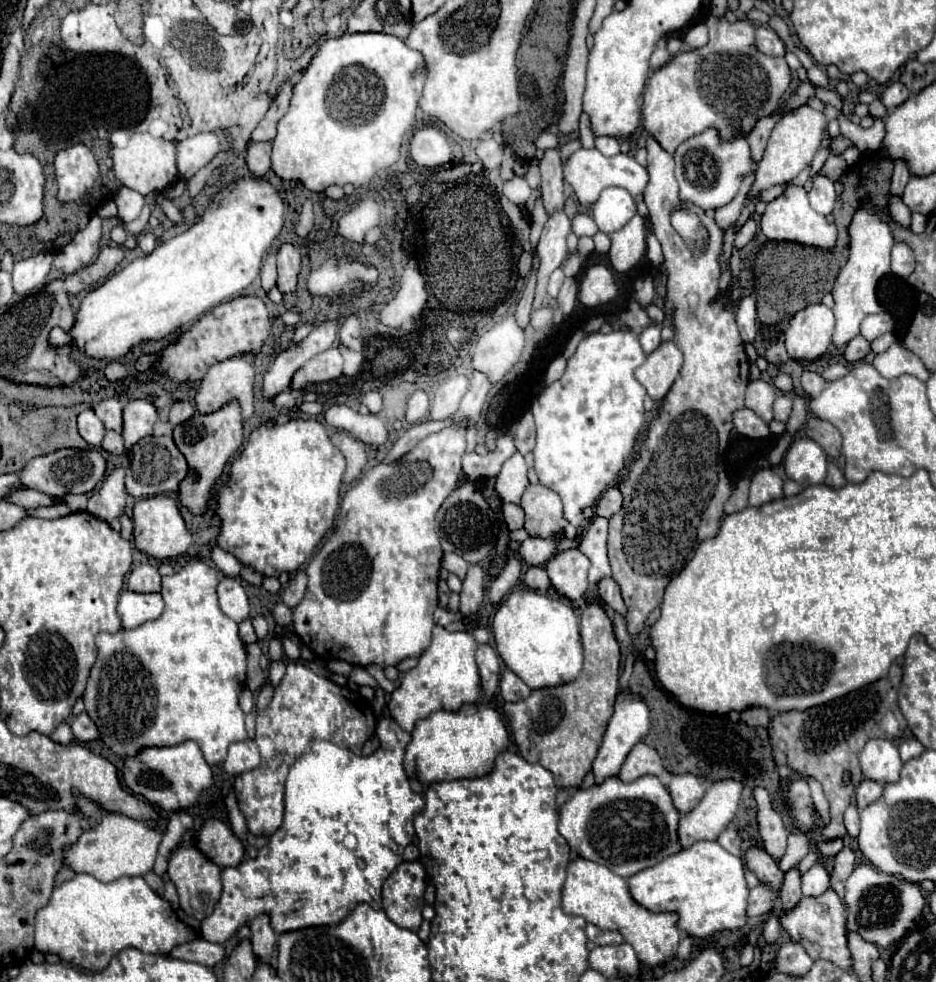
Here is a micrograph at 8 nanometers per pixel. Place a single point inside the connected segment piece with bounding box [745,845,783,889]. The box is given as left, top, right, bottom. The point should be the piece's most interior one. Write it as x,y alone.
765,868

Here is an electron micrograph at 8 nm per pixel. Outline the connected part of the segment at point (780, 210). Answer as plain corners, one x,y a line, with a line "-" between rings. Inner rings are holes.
787,187
787,191
767,205
767,211
761,217
761,231
767,239
775,241
795,241
801,245
813,245
819,249
833,249
837,241
837,227
829,223
823,215
811,209
807,193
803,187

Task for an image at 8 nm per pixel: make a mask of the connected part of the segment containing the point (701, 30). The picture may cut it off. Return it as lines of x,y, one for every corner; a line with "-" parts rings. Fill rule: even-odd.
705,23
693,25
693,27
685,33
685,43
687,43
691,49
705,47
707,41
709,41
709,33
707,33
707,25
705,25

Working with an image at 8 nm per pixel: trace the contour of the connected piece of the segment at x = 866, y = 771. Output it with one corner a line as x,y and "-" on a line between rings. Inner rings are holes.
869,739
861,755
863,777
877,783
895,783
899,781
899,771
903,767
897,747
887,739

